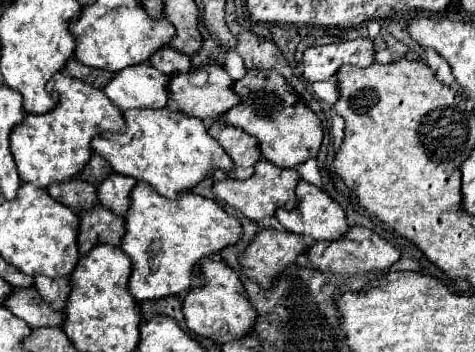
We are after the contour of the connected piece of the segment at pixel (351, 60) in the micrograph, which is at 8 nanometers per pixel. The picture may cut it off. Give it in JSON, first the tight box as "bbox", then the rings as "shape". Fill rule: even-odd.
{"bbox":[303,37,375,83],"shape":[[[357,37],[343,43],[331,43],[321,47],[309,47],[303,53],[303,77],[309,83],[333,77],[341,65],[369,67],[375,61],[373,41]]]}

